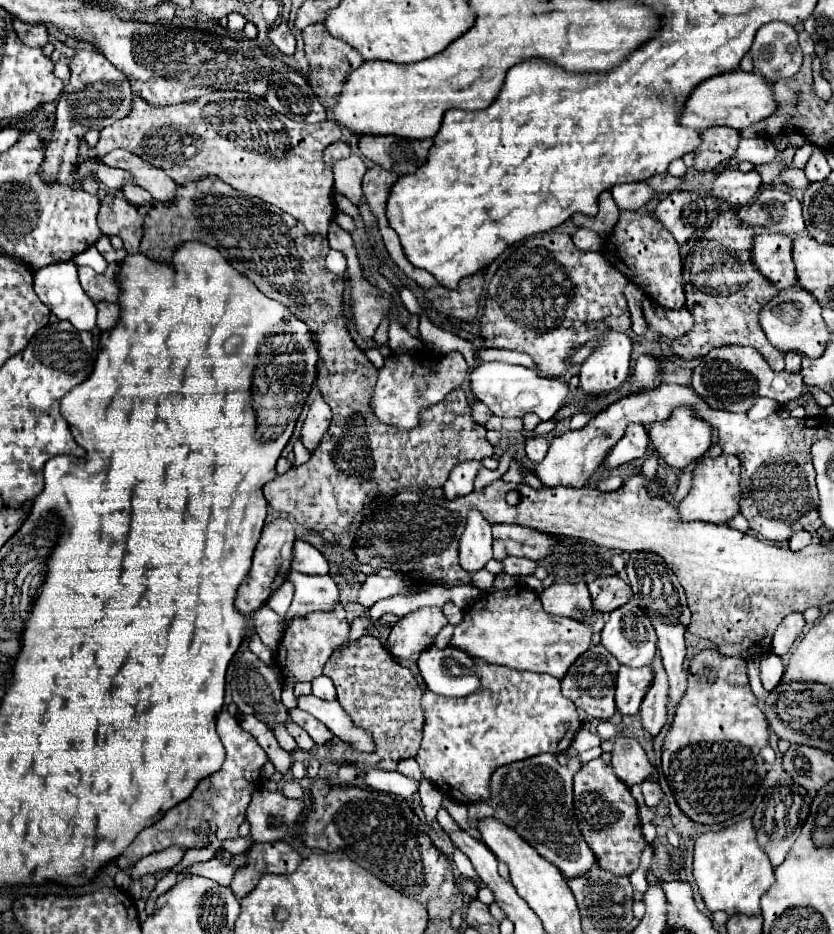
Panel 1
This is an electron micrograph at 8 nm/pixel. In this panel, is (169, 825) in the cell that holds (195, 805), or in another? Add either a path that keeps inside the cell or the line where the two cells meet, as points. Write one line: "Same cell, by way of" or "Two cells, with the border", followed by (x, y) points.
Same cell, by way of (182, 817)

